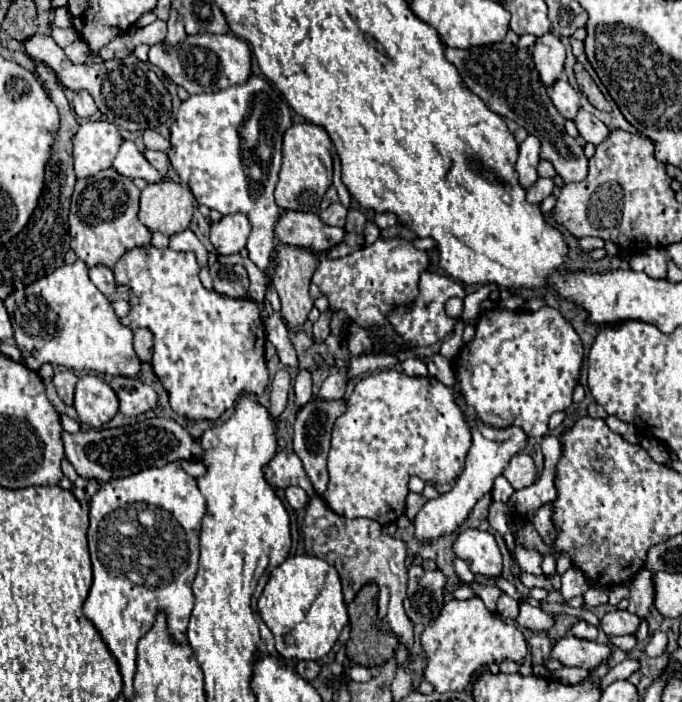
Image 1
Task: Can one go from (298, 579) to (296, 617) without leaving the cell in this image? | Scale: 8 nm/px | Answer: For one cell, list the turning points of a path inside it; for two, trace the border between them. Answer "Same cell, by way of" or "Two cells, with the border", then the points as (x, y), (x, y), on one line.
Same cell, by way of (310, 596), (294, 610)

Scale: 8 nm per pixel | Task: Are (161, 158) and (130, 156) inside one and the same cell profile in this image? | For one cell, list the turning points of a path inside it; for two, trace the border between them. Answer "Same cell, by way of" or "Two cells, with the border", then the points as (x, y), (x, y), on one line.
Two cells, with the border (144, 153), (149, 164), (159, 172), (162, 179)

